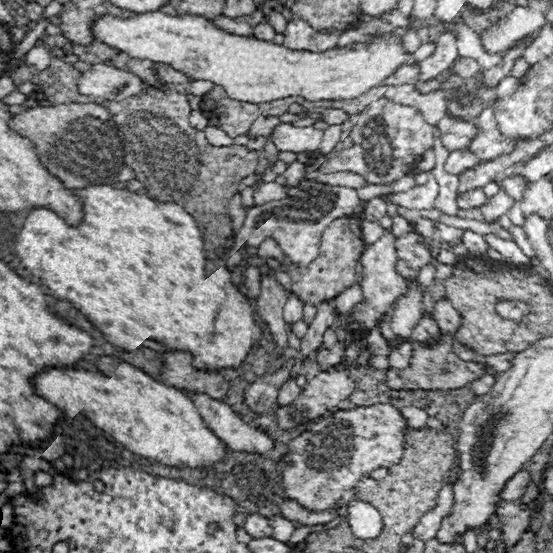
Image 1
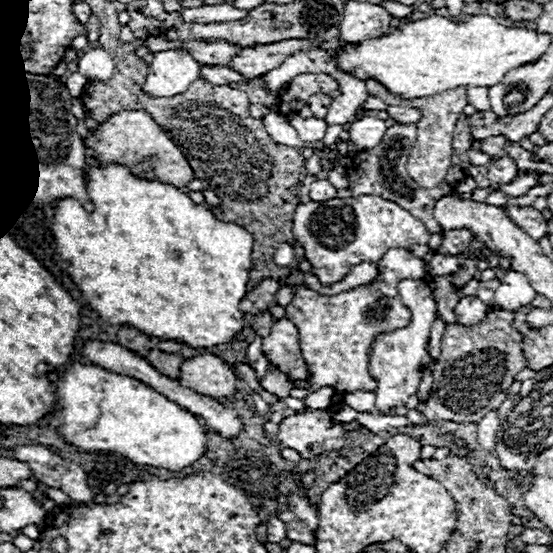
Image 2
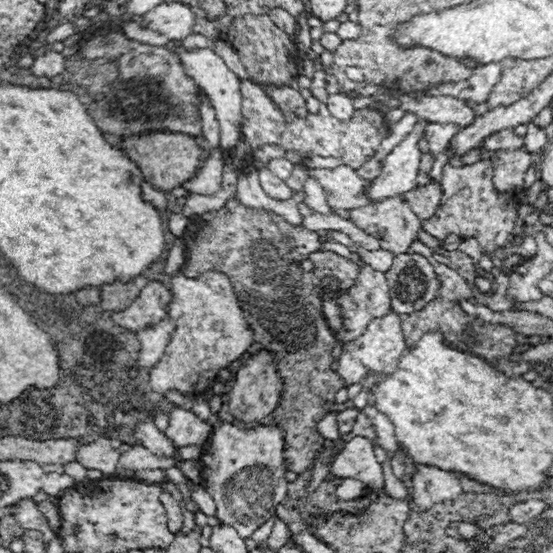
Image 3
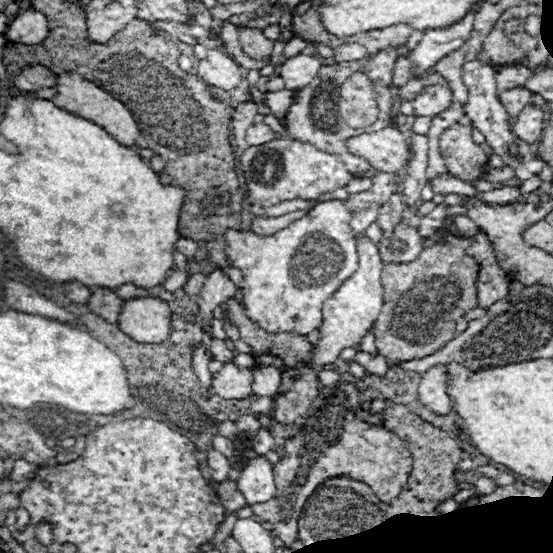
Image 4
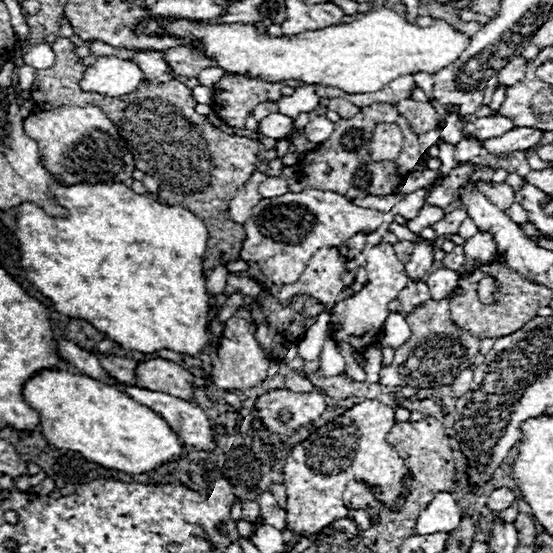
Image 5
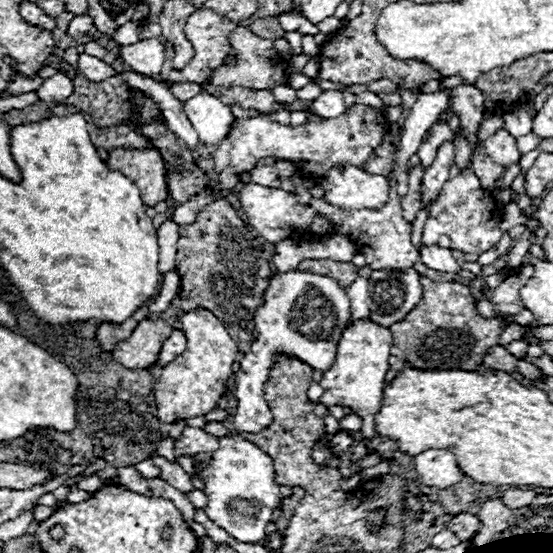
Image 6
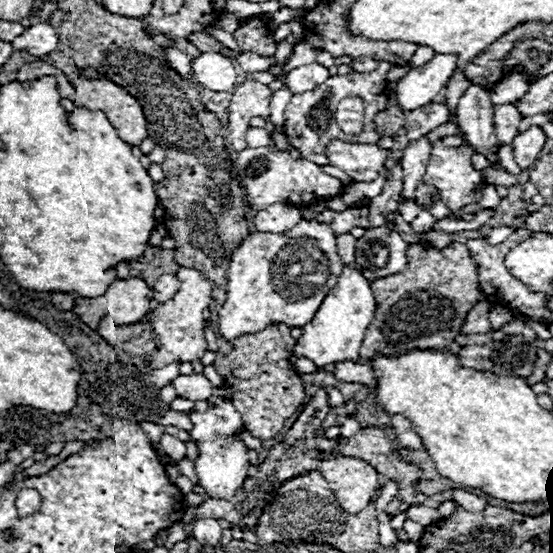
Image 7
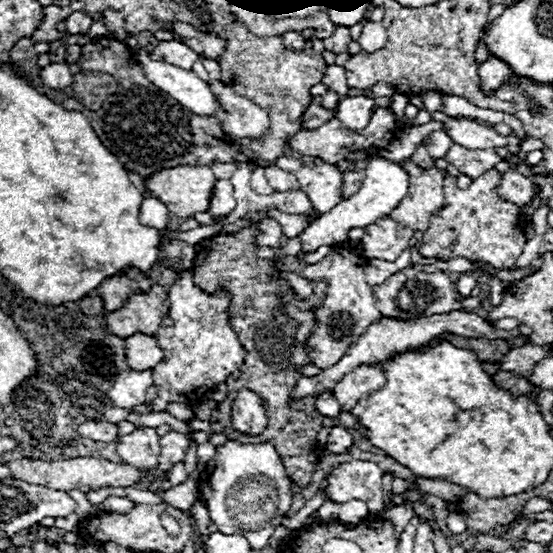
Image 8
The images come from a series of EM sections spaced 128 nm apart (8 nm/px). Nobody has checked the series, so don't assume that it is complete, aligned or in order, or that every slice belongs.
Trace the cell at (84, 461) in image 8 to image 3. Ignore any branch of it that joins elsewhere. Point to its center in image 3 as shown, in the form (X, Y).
(60, 451)

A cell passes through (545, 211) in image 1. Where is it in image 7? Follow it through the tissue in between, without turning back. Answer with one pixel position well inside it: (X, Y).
(527, 146)

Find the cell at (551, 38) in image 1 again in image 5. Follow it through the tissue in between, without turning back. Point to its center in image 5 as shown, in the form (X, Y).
(550, 34)

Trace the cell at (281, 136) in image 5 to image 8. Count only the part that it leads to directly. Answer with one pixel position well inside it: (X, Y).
(197, 96)

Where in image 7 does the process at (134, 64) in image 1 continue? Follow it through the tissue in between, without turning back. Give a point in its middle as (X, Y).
(206, 44)

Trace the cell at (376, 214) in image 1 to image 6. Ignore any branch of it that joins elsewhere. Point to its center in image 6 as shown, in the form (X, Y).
(304, 315)

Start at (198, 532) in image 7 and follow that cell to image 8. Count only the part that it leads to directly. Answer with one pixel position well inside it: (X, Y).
(229, 552)

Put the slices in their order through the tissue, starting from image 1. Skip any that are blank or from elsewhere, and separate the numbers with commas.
1, 5, 2, 4, 7, 6, 3, 8

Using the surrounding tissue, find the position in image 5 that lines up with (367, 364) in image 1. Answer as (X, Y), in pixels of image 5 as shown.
(366, 361)

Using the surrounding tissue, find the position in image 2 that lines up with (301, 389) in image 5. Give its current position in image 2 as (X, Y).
(336, 418)

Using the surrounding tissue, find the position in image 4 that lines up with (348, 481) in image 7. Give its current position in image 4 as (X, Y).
(380, 466)

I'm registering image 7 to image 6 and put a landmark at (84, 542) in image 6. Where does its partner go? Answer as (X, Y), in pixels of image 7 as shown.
(57, 512)

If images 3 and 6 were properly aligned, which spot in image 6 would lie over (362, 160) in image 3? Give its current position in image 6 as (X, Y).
(355, 155)

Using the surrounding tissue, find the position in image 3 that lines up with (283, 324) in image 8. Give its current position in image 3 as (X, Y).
(292, 304)

